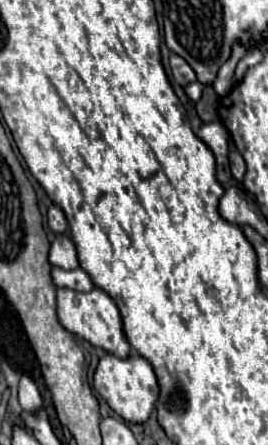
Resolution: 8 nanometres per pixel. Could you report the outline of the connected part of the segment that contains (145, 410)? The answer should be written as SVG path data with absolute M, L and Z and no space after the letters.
M135 353L129 359L117 359L115 355L105 355L99 361L99 367L95 371L95 389L101 393L101 397L107 399L109 407L121 419L131 421L131 423L149 421L155 409L155 403L159 399L159 381L155 377L151 363Z

